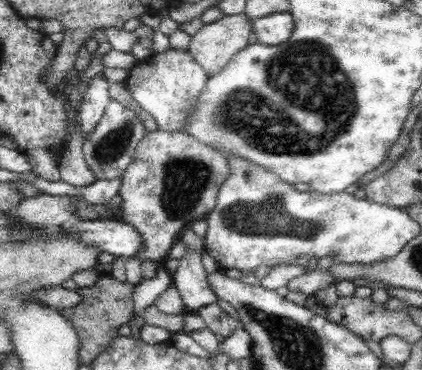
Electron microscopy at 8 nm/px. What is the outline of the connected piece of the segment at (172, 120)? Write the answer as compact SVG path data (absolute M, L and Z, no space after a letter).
M169 48L166 52L155 52L151 57L141 58L129 69L124 83L132 99L150 113L157 129L165 132L184 131L185 115L193 109L201 91L208 83L207 73L201 69L190 51L178 51Z

